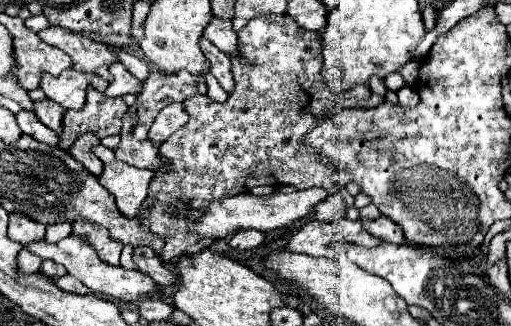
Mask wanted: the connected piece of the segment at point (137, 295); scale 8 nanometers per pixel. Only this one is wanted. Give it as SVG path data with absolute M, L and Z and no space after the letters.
M68 235L58 243L46 243L46 241L34 241L26 245L28 251L32 251L34 255L40 255L42 259L52 259L56 263L62 263L68 271L68 275L76 277L78 281L82 281L92 295L104 295L104 297L116 297L122 301L140 301L142 297L146 297L150 291L154 291L154 281L144 275L142 271L130 271L124 267L112 267L108 263L102 263L96 257L94 247L90 247L90 243L86 241L86 237L78 237L78 235Z

